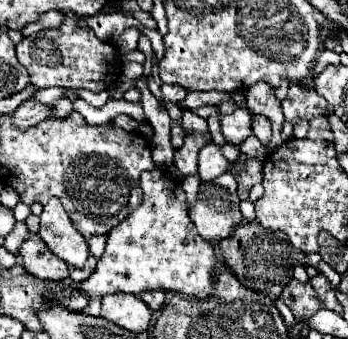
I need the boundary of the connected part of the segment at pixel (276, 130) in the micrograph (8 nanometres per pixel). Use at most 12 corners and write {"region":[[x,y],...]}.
{"region":[[264,81],[248,87],[244,97],[250,113],[272,124],[268,153],[284,142],[281,102]]}

